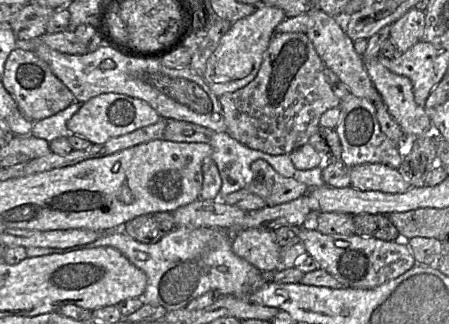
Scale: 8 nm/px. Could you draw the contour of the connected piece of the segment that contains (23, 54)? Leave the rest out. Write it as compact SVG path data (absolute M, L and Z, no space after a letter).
M16 48L4 66L1 82L17 103L19 112L31 122L57 114L70 106L75 98L70 90L52 73L50 67L33 52Z

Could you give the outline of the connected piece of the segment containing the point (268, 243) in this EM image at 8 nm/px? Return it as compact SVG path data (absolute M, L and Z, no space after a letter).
M248 228L232 235L233 252L263 273L273 273L281 267L281 247L272 229Z

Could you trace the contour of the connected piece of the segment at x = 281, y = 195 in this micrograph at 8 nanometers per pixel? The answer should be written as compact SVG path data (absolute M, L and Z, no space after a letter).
M263 159L253 161L250 169L252 180L244 188L260 196L267 206L289 202L309 191L306 184L282 176Z

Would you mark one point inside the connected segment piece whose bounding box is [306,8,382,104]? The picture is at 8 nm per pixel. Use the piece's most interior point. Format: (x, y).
(334, 47)

